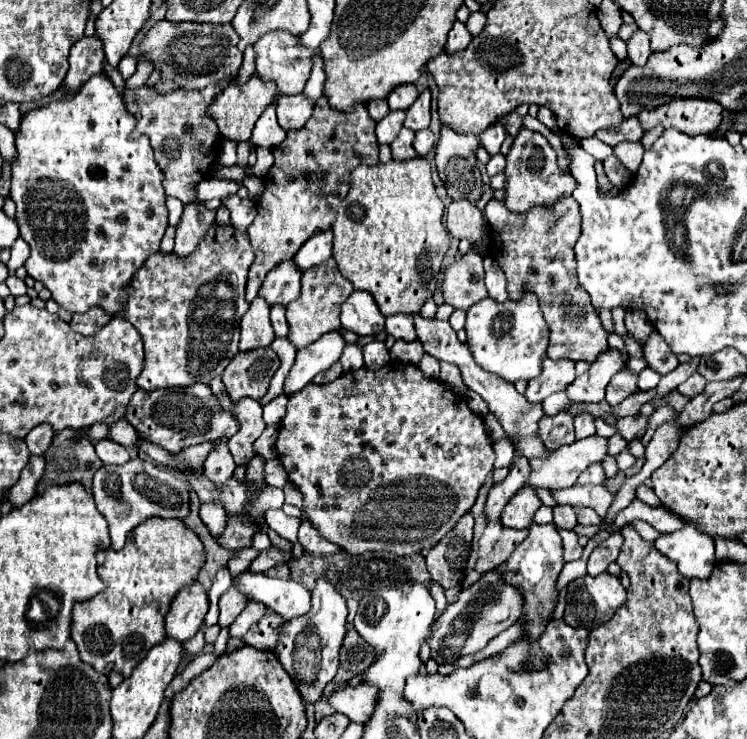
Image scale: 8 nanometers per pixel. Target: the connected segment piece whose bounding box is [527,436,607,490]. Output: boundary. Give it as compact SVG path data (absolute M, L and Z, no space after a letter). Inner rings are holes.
M591 436L585 440L577 440L569 446L552 451L545 460L529 460L529 484L535 488L559 490L573 486L575 478L591 466L593 462L601 462L607 454L607 440L601 436Z

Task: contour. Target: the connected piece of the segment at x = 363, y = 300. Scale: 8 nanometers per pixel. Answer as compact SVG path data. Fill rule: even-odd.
M357 290L341 304L341 324L359 336L377 336L385 330L385 316L369 292Z

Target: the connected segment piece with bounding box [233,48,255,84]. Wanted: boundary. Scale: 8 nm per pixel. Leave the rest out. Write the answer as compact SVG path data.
M247 48L245 50L245 58L243 58L243 66L239 68L239 76L235 76L233 82L247 82L251 76L255 74L255 50L253 48Z

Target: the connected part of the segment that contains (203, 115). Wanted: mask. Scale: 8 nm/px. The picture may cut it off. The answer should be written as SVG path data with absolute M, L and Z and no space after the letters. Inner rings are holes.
M209 84L199 92L187 92L185 88L175 88L171 92L159 94L153 86L139 86L135 90L123 90L125 108L137 118L137 130L145 134L155 152L155 162L163 170L165 194L181 200L183 204L203 204L197 198L195 186L211 176L215 162L219 160L221 134L213 116L207 108L215 96L223 92L223 84Z

